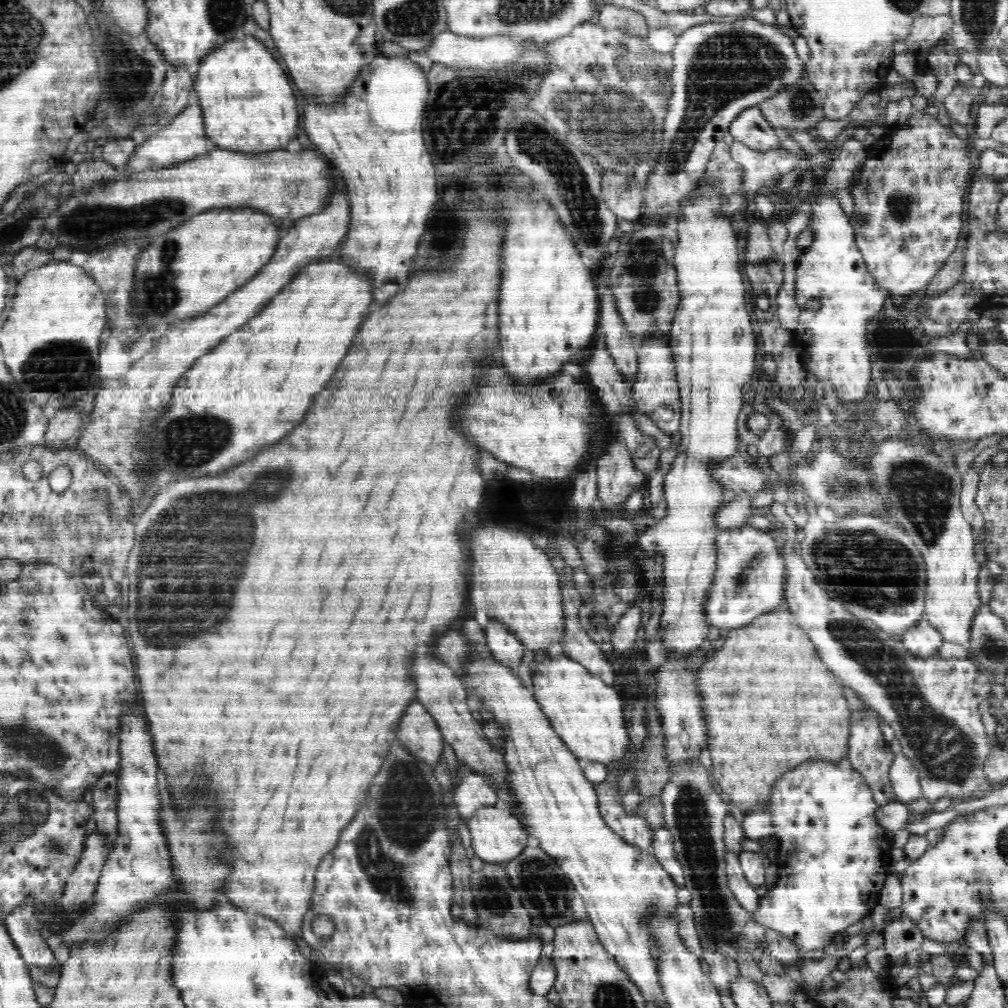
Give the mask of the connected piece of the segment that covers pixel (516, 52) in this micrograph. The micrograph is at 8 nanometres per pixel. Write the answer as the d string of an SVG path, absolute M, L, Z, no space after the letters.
M450 29L440 32L434 36L430 48L426 48L426 55L435 63L442 64L450 68L480 68L486 72L490 70L502 70L506 64L511 64L522 53L519 39L506 35L486 36L484 38L474 38L464 35L454 34Z

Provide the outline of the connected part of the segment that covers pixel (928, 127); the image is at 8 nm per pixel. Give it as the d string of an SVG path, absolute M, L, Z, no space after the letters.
M924 109L917 110L904 121L899 122L896 126L887 126L886 137L880 141L867 143L865 149L867 157L860 168L860 172L852 179L848 192L854 200L854 206L857 216L861 218L862 224L853 227L854 236L858 250L862 252L865 265L868 267L868 272L876 279L877 284L885 289L889 296L892 297L908 297L912 292L919 289L926 289L930 281L938 274L938 271L944 266L946 260L952 256L954 248L957 246L960 232L962 232L962 208L964 208L964 194L966 194L966 186L968 184L968 174L972 170L972 156L970 155L969 147L964 143L967 139L957 135L954 131L950 131L942 125L938 118L928 115Z

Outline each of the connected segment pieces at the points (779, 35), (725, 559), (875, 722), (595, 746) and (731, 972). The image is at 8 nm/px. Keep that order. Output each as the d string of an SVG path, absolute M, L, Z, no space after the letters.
M751 17L737 23L732 19L724 21L706 21L684 30L677 36L673 53L672 98L664 118L662 130L662 150L655 161L654 174L648 176L643 185L644 218L655 212L668 214L679 207L679 202L694 188L698 176L704 174L704 168L712 156L718 141L724 140L730 123L742 111L758 106L762 101L777 95L777 92L806 78L805 64L800 62L793 40L774 24L765 24Z
M736 530L736 540L717 540L717 550L720 553L717 562L717 572L714 574L714 584L710 588L708 599L705 600L705 612L712 628L730 632L734 628L750 624L756 616L769 613L774 609L783 608L785 600L786 567L782 560L780 549L776 547L775 534L748 534Z
M869 706L868 711L864 713L854 712L850 716L849 752L847 755L848 763L867 782L879 806L884 806L884 804L896 800L889 778L894 755L890 750L889 743L882 734L882 729L880 729L880 724L883 721L883 718L876 711L872 710L872 708L869 708Z
M560 656L548 660L544 672L536 670L531 674L534 698L541 711L550 721L562 742L576 755L584 760L610 764L628 754L629 723L624 720L622 698L607 685L599 675L588 672L582 664L572 658Z
M703 947L703 955L701 960L708 964L711 978L714 986L719 990L723 990L726 995L731 993L729 989L732 987L732 982L739 974L739 968L735 959L722 956L708 947Z

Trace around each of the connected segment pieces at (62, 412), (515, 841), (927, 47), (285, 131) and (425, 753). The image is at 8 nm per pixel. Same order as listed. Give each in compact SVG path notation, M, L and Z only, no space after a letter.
M74 407L57 410L55 416L49 420L44 445L50 448L60 447L64 440L77 435L80 426L84 424L85 414Z
M501 803L480 808L467 820L472 835L472 848L482 862L502 863L517 858L527 848L527 832L519 819Z
M936 14L936 16L920 16L914 18L914 26L910 28L910 34L904 38L904 42L908 45L908 52L912 53L915 60L920 65L920 70L928 71L926 57L930 51L937 46L945 36L946 31L950 31L954 24L954 19L950 14Z
M253 36L244 40L227 40L205 56L206 64L198 64L198 76L192 86L196 86L199 105L204 108L205 133L220 148L258 155L270 153L270 148L280 148L280 144L290 142L298 134L298 108L294 90L284 72L284 65L275 59L271 51Z
M414 702L400 720L398 742L406 750L410 750L410 753L418 758L424 758L424 761L432 766L440 760L444 739L434 717L425 709L425 705Z

